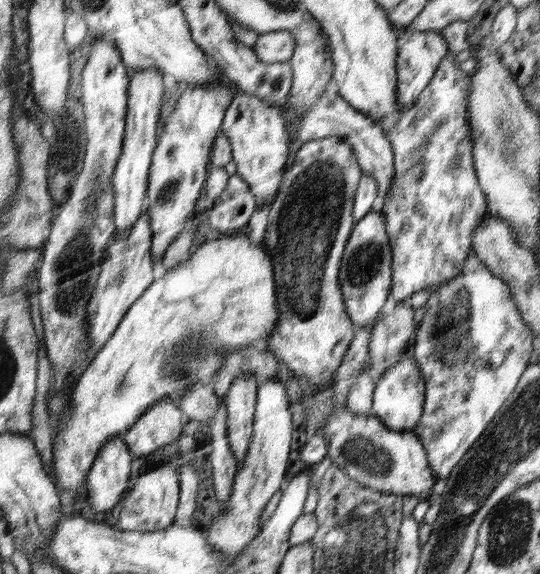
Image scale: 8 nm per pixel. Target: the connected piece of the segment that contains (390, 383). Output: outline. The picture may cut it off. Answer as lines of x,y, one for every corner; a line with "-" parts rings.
403,354
375,383
372,414
379,417
388,429
398,432
413,432
422,417
425,400
425,381
415,357

